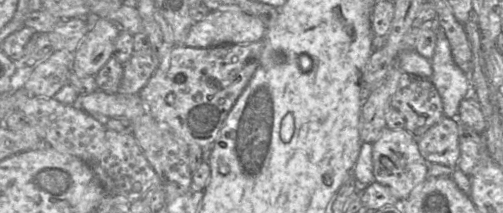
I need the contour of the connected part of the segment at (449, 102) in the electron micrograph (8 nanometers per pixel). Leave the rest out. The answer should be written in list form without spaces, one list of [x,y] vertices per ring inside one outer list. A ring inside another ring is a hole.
[[[437,17],[430,23],[437,40],[432,57],[430,81],[436,87],[443,103],[444,116],[457,118],[461,101],[472,93],[470,77],[454,62],[447,38],[441,38],[436,28]]]

